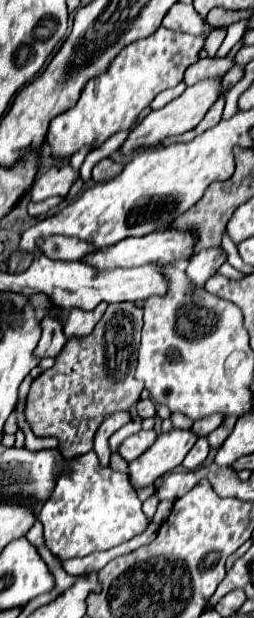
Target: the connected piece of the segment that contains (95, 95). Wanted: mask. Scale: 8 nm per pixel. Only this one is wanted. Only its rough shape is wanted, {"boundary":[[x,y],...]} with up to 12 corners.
{"boundary":[[155,34],[51,120],[51,156],[99,148],[183,80],[205,36]]}

